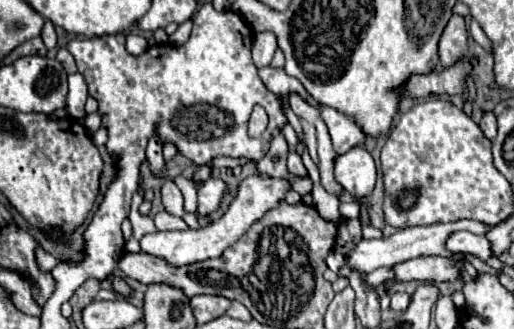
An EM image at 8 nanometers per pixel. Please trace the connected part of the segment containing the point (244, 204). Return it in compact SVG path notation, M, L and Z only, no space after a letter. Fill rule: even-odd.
M248 176L238 184L236 196L230 202L228 210L216 218L210 220L206 226L192 230L188 228L186 232L156 232L156 234L146 234L140 240L140 248L142 252L154 254L164 258L166 262L170 262L172 266L184 266L184 264L192 264L192 262L202 262L208 258L218 258L228 246L232 246L234 242L238 242L254 222L262 220L262 216L268 210L274 210L280 206L280 202L286 198L286 194L292 190L292 184L288 178L270 178L270 176Z

